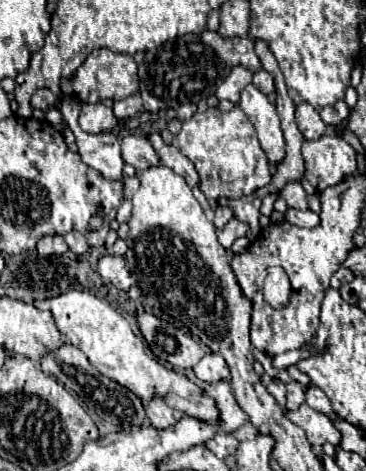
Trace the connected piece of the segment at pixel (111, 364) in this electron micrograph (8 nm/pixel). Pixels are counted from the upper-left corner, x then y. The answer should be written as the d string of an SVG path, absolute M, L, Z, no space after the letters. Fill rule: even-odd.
M70 289L62 295L34 301L34 307L48 309L54 315L54 323L66 343L78 347L102 375L124 385L142 401L148 401L154 395L162 395L170 403L170 407L182 411L184 415L202 419L206 423L218 423L218 409L214 399L206 397L202 389L184 375L166 369L156 359L146 355L144 341L134 335L128 321L106 299L98 299L90 291Z

